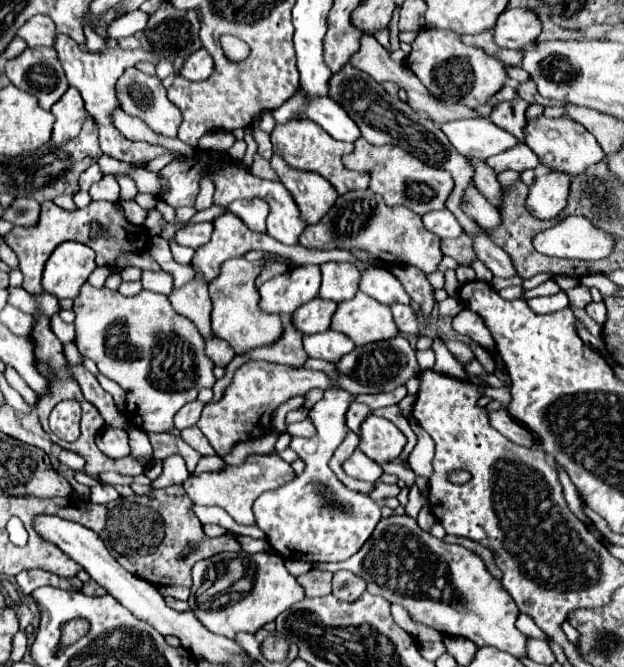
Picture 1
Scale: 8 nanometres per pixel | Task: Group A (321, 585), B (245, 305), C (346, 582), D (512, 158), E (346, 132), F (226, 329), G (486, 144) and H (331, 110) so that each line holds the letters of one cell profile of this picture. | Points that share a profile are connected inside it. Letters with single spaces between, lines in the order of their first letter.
A
B F
C
D
E H
G

